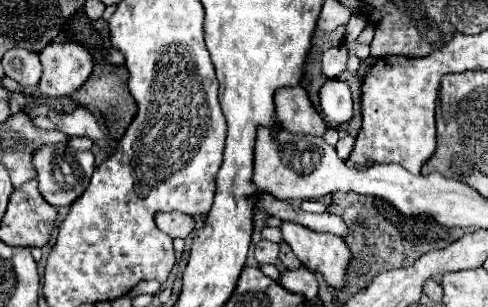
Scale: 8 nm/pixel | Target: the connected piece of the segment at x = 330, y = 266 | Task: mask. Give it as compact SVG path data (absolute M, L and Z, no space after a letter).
M282 222L280 230L282 230L282 236L284 236L284 242L290 244L292 252L298 256L298 260L302 262L304 268L322 274L324 280L326 280L326 284L332 286L332 288L336 288L336 290L342 290L346 286L348 264L350 264L350 260L354 256L352 256L352 250L348 248L348 244L344 240L340 240L338 236L326 234L326 232L314 232L310 228L294 224L294 222Z

